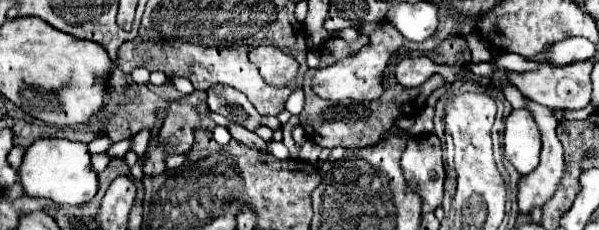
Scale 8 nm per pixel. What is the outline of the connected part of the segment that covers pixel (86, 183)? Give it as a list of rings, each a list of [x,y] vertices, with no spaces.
[[[36,139],[26,149],[18,175],[28,197],[44,197],[52,199],[54,203],[80,205],[90,201],[98,191],[98,179],[90,167],[88,147],[84,143],[74,143],[68,139]]]

